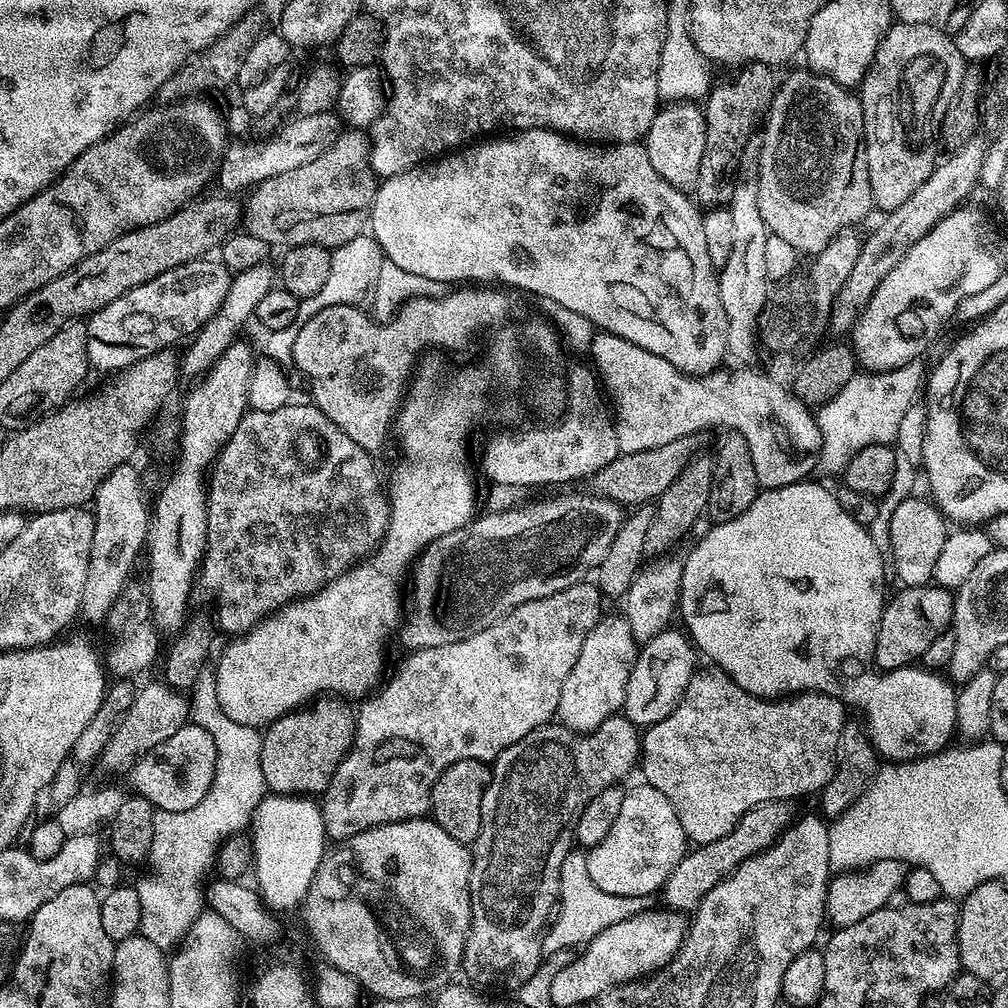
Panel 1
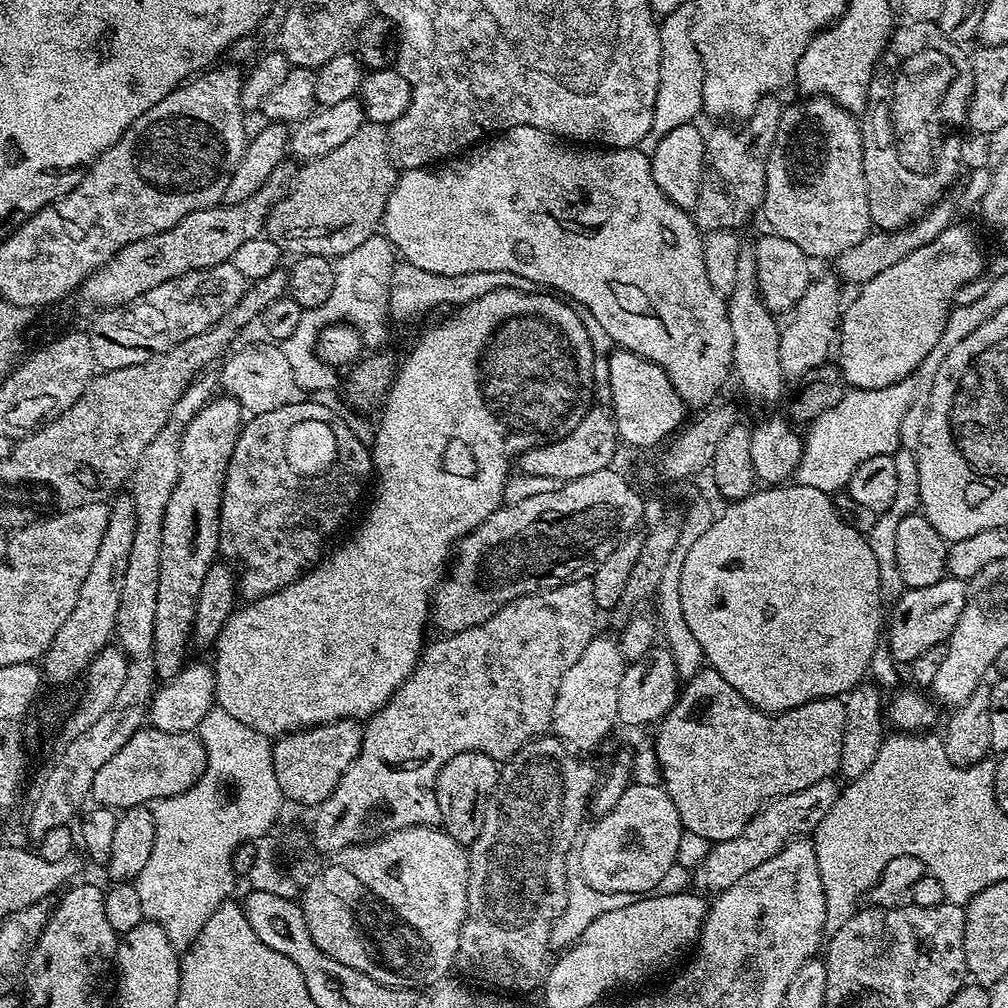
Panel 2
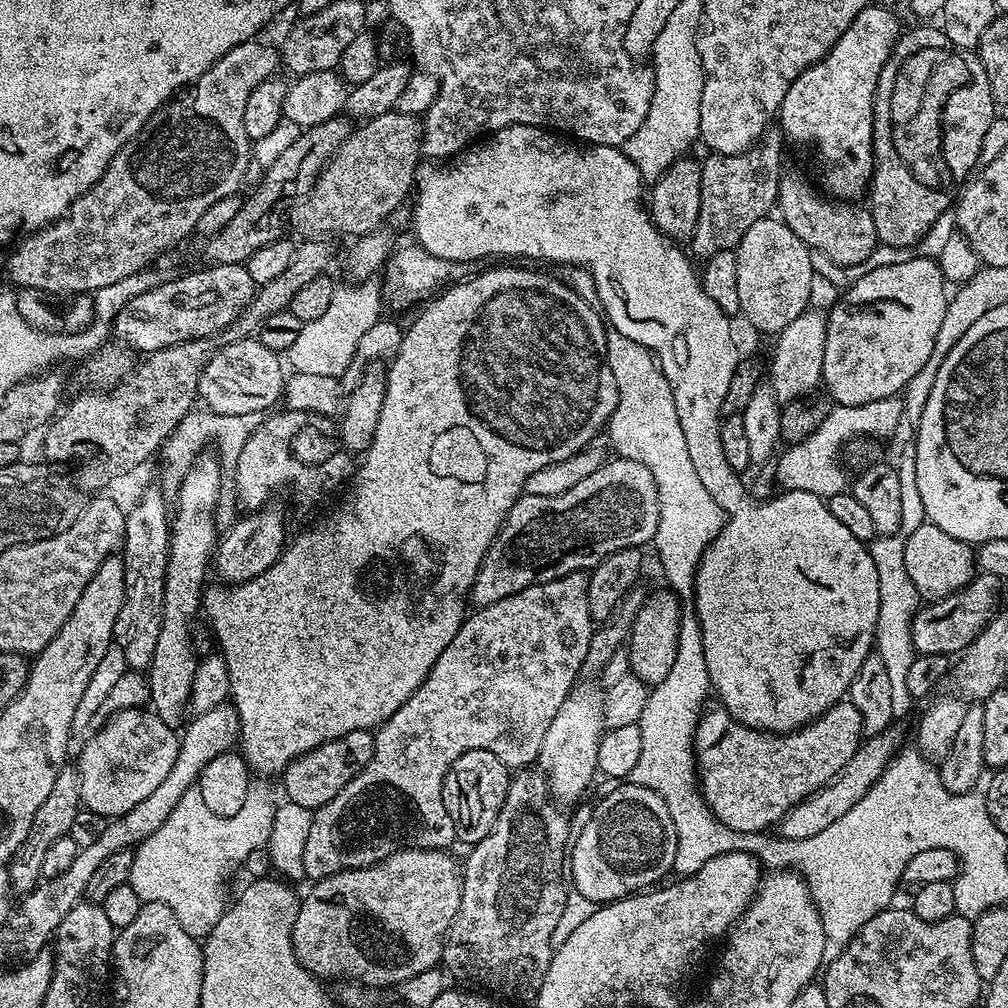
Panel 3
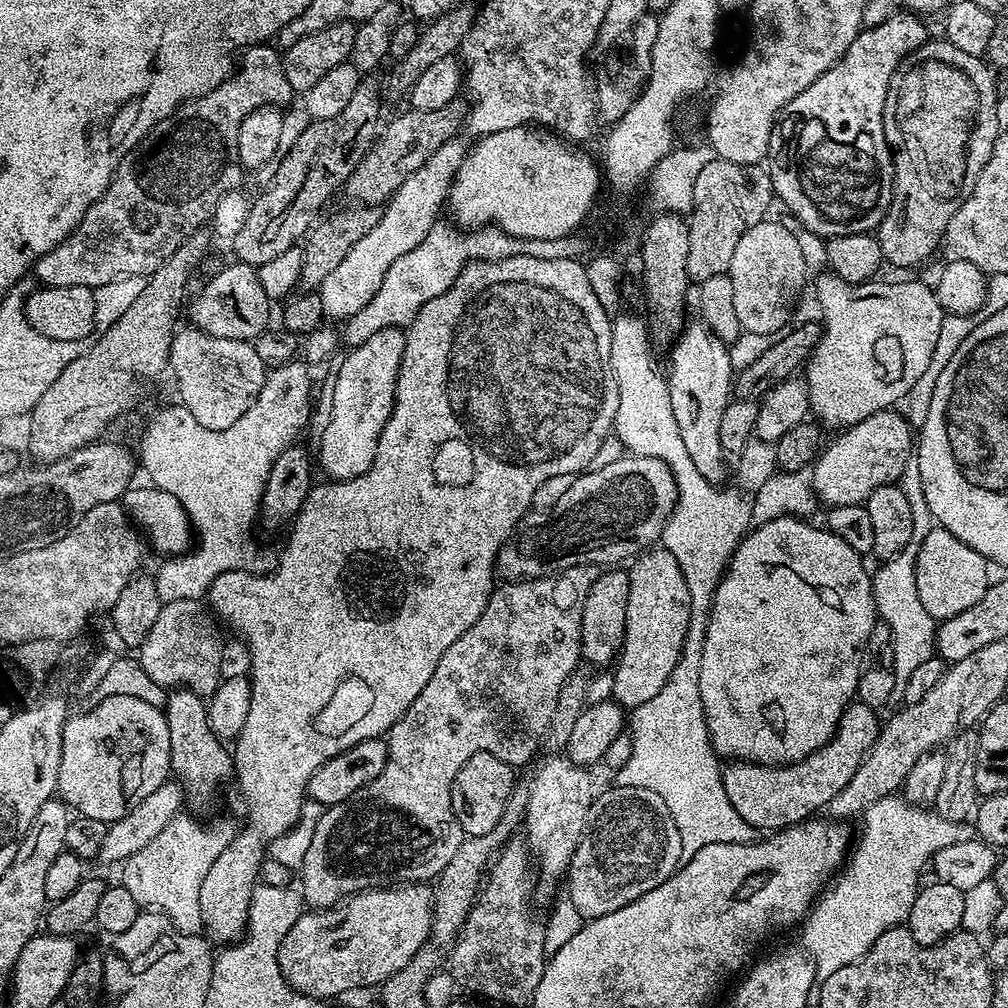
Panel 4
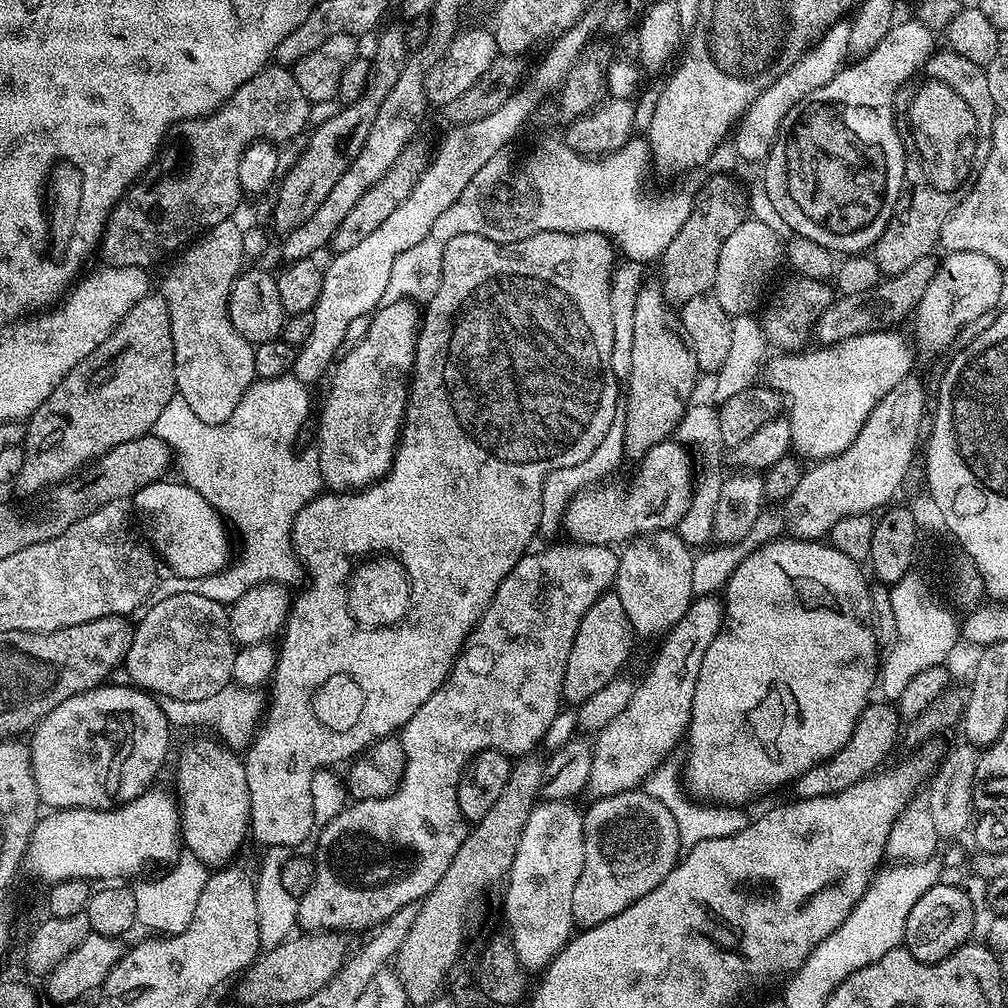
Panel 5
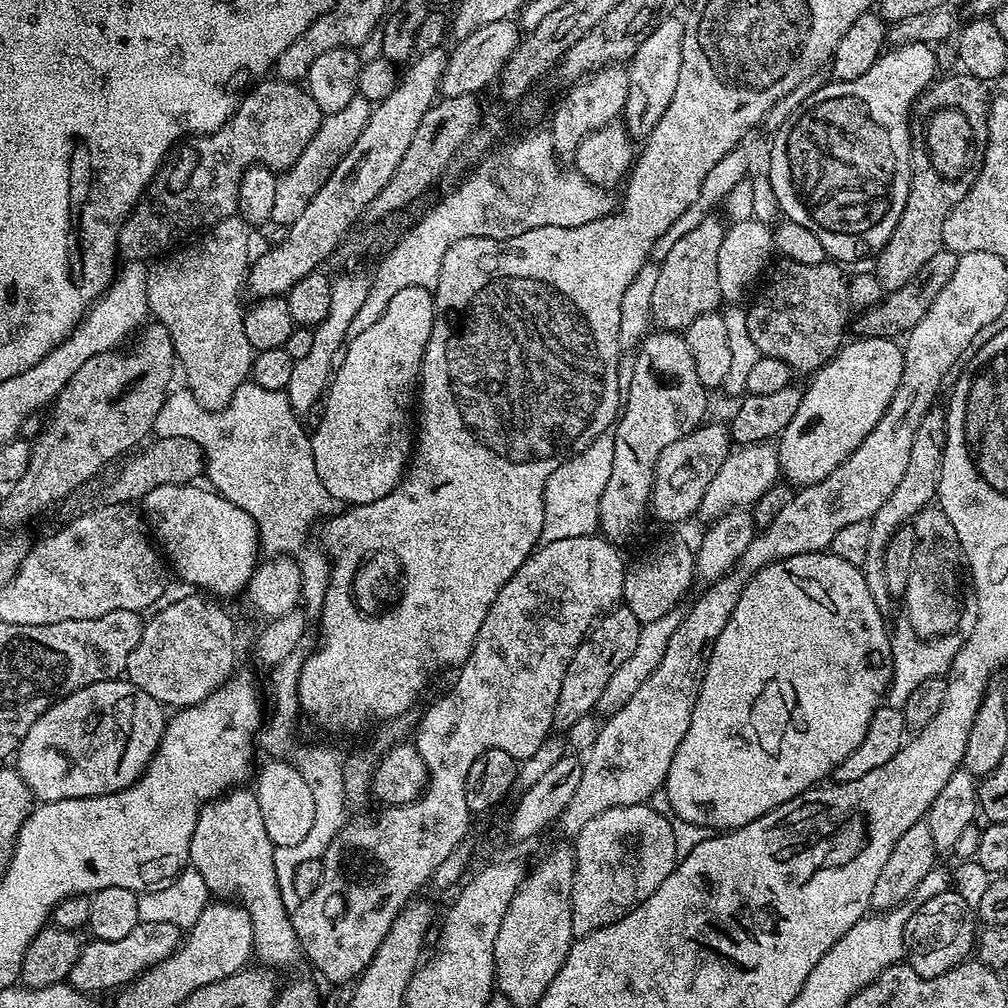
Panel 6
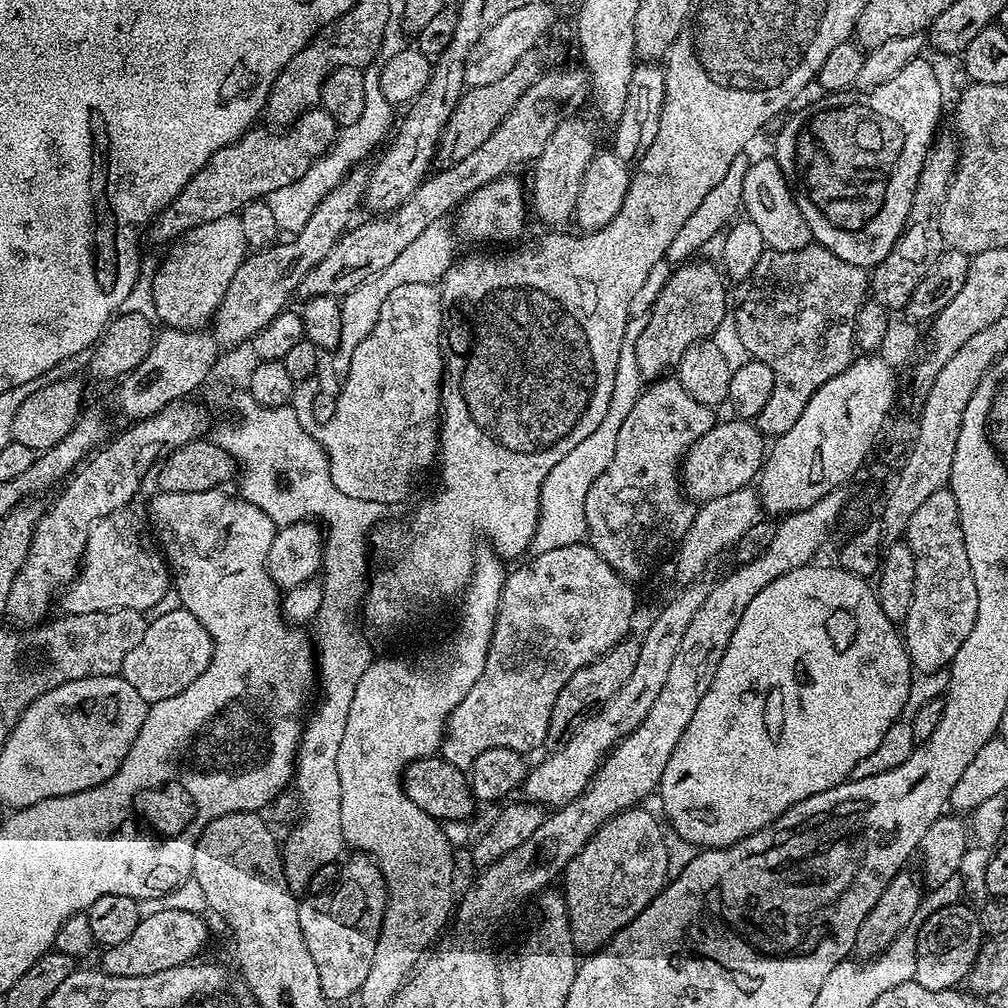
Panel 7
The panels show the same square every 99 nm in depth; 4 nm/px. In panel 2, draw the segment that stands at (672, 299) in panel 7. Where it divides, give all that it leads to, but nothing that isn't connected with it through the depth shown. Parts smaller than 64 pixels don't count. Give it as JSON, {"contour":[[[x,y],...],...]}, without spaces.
{"contour":[[[773,94],[760,99],[760,104],[754,114],[743,121],[739,126],[720,126],[706,136],[704,146],[704,177],[702,190],[698,194],[698,202],[694,209],[694,219],[701,233],[726,232],[743,229],[743,224],[752,215],[761,211],[766,190],[766,162],[770,150],[774,146],[774,138],[778,138],[778,122],[782,118],[785,105],[780,104],[781,97]]]}

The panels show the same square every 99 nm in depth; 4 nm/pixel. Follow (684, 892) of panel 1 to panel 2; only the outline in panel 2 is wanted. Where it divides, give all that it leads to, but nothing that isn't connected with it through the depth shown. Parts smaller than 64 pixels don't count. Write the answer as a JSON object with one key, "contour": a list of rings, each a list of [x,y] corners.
{"contour":[[[829,778],[822,782],[814,782],[814,786],[806,786],[806,790],[798,790],[794,794],[777,796],[769,800],[755,812],[742,826],[742,834],[729,840],[721,840],[709,847],[704,860],[695,868],[695,887],[701,893],[719,894],[725,892],[738,878],[750,874],[750,870],[758,870],[762,862],[770,862],[791,840],[808,838],[815,833],[816,827],[830,814],[830,810],[838,802],[842,788],[836,785],[835,779]]]}

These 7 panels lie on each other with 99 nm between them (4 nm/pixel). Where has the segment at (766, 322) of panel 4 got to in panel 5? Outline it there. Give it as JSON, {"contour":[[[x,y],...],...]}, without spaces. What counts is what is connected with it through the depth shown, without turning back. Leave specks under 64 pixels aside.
{"contour":[[[753,218],[744,219],[738,230],[734,230],[734,234],[730,234],[726,242],[722,242],[722,254],[718,254],[714,285],[718,306],[722,306],[722,310],[726,310],[726,314],[733,318],[755,313],[755,308],[761,307],[760,295],[763,294],[764,287],[771,282],[780,260],[782,264],[782,241],[779,236],[763,222]]]}

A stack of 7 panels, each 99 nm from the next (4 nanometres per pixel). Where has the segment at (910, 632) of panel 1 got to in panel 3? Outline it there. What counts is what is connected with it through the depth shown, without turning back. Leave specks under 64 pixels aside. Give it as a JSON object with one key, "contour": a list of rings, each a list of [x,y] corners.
{"contour":[[[980,572],[973,576],[970,583],[962,590],[958,590],[941,600],[925,603],[923,606],[917,608],[916,617],[912,620],[912,641],[917,653],[922,656],[926,654],[942,654],[949,658],[963,653],[972,639],[985,628],[989,620],[993,619],[994,613],[998,608],[996,599],[1000,596],[1000,587],[1002,587],[1002,581],[999,576],[995,576],[989,572]]]}

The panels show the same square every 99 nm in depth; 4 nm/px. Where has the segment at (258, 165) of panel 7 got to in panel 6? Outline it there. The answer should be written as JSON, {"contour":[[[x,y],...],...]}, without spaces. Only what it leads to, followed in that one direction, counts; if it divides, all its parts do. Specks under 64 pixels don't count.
{"contour":[[[265,78],[253,84],[240,99],[236,112],[221,128],[206,136],[189,139],[183,145],[184,153],[180,153],[180,150],[173,151],[161,164],[156,177],[148,184],[147,193],[141,196],[140,201],[132,208],[132,213],[124,219],[116,243],[119,255],[125,261],[155,261],[161,254],[175,249],[184,240],[183,236],[191,237],[201,230],[214,227],[227,216],[237,215],[238,190],[245,170],[254,164],[264,164],[277,174],[286,168],[292,168],[294,162],[298,162],[298,154],[306,150],[310,138],[314,138],[319,130],[321,119],[318,102],[314,102],[314,98],[310,98],[310,94],[299,83]]]}

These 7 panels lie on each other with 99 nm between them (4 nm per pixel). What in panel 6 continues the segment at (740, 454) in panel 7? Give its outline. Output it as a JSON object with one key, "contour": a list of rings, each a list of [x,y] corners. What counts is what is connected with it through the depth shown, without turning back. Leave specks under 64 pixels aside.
{"contour":[[[705,422],[690,434],[678,438],[678,442],[670,442],[656,463],[652,479],[651,515],[656,515],[664,524],[676,524],[687,516],[696,516],[700,510],[702,494],[706,494],[706,486],[718,474],[722,462],[730,451],[730,432],[720,424]]]}

